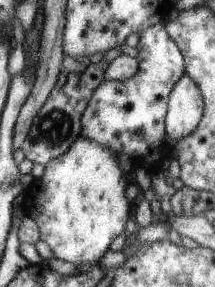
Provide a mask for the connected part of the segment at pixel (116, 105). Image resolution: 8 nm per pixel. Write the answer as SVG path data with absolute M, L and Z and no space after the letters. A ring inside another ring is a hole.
M168 20L158 21L146 31L140 33L140 41L136 46L138 50L138 73L130 77L127 81L102 81L94 93L81 117L81 136L94 141L98 145L104 145L112 149L112 153L124 153L129 155L134 164L131 175L135 175L135 170L144 168L152 178L153 175L162 171L164 160L168 156L166 151L165 118L168 110L168 101L176 81L185 73L185 62L182 51L174 39L168 35Z

